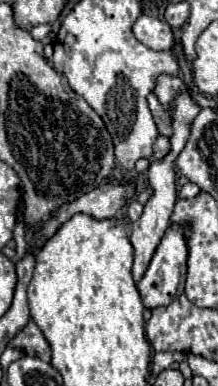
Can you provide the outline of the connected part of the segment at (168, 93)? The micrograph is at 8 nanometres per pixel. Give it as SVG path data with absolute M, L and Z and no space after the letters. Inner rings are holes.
M163 73L163 75L157 77L157 83L155 83L155 91L153 91L153 93L159 97L161 105L167 109L167 107L169 107L169 101L175 97L175 93L177 93L181 87L183 87L183 81L181 81L179 77Z

